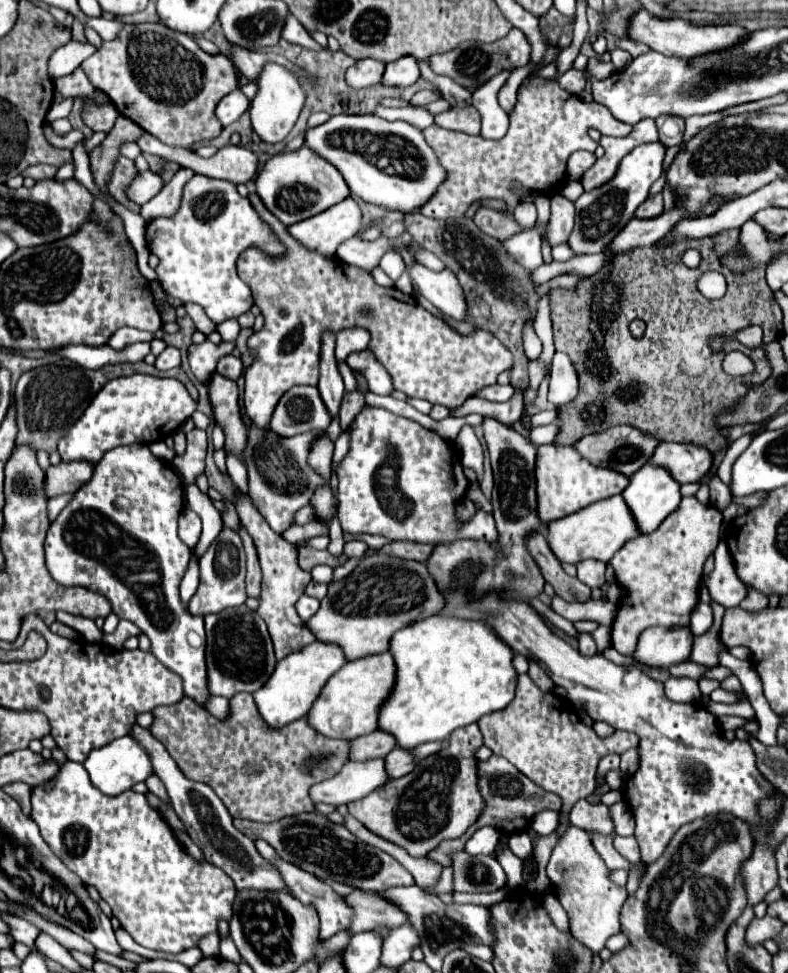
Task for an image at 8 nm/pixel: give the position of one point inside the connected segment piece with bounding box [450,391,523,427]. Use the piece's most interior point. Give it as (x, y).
(510, 412)

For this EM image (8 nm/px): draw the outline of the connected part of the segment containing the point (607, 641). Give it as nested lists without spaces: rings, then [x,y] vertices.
[[[600,625],[591,635],[597,645],[597,654],[602,654],[611,644],[611,627]]]

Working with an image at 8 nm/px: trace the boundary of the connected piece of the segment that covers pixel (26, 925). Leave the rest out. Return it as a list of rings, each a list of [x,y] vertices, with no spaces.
[[[1,915],[1,919],[9,923],[9,927],[11,927],[11,937],[13,937],[17,943],[29,945],[31,949],[35,947],[35,939],[37,939],[39,933],[41,933],[39,927],[35,927],[33,923],[25,921],[25,919],[21,919],[21,917],[11,917],[11,915],[5,915],[5,917],[3,917],[3,915]]]

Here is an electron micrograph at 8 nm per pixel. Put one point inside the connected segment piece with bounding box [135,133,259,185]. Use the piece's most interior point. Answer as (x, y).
(237, 164)

